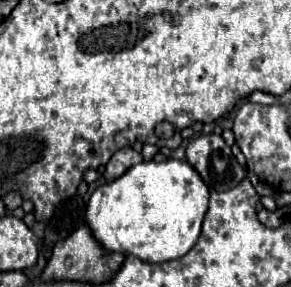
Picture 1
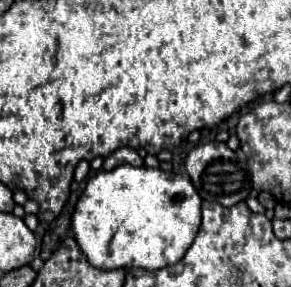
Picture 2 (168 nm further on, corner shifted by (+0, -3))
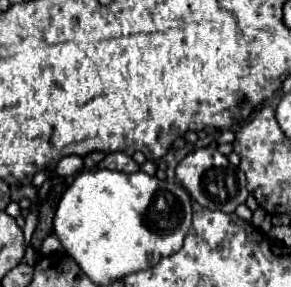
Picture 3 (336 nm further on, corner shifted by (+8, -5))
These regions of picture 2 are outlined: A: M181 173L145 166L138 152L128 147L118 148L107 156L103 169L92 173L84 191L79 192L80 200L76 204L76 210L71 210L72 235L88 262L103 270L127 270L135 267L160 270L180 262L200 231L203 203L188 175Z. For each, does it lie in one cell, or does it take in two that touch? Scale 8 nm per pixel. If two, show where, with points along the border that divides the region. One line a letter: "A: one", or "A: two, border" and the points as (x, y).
A: two, border (143, 165), (135, 166), (129, 163), (120, 163), (109, 170), (102, 169)

